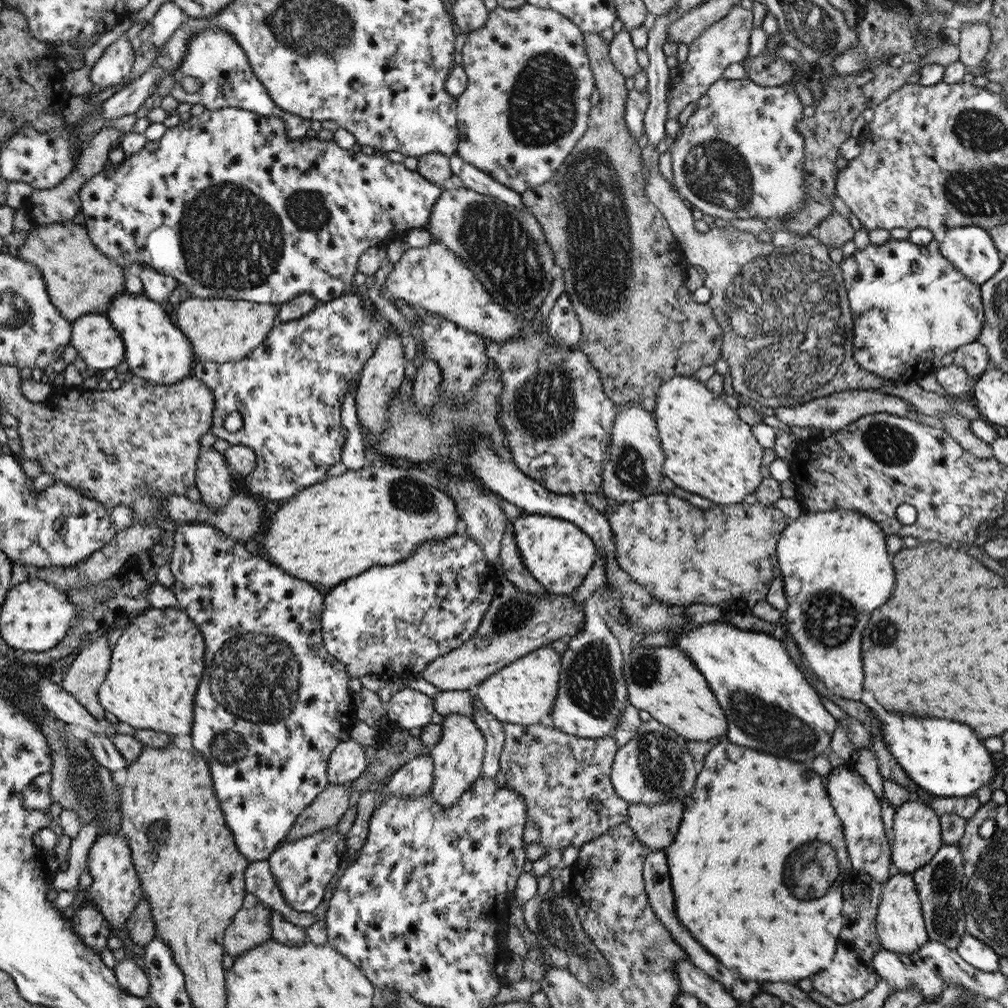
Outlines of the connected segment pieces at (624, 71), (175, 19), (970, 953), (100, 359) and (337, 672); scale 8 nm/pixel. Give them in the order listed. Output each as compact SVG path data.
M628 30L615 34L609 42L608 54L612 64L624 78L632 78L644 69L643 64L637 61L637 48L634 46Z
M166 1L154 14L150 21L152 30L150 39L154 48L159 49L165 42L173 36L174 31L181 25L185 18L180 6L176 6L172 1Z
M966 933L957 946L957 953L968 964L984 972L998 971L1000 968L1000 955L991 946L984 944L979 938Z
M88 313L74 321L71 344L91 372L115 368L125 360L125 342L106 314Z
M180 523L173 537L173 553L169 565L174 575L174 584L170 588L178 600L177 608L186 611L197 626L202 626L201 633L206 634L206 678L202 678L202 690L198 690L198 702L194 702L194 734L190 734L192 743L195 750L202 752L210 765L214 791L224 812L226 825L232 831L240 853L248 860L262 861L267 859L286 839L286 834L289 834L300 815L313 805L313 802L329 785L329 759L339 746L342 732L350 730L353 727L352 722L356 722L354 700L348 688L350 676L345 666L334 658L325 646L324 631L321 626L325 596L322 596L312 583L286 573L285 570L274 565L274 562L268 561L261 555L255 556L241 542L230 539L229 535L224 534L217 527L208 526L205 523Z

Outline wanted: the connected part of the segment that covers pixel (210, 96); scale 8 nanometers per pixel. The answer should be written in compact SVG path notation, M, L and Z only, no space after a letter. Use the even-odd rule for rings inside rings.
M210 28L194 34L194 37L190 38L184 59L183 64L174 72L176 83L174 83L171 92L171 95L178 99L178 102L187 102L191 105L202 103L206 109L210 110L226 107L241 108L267 117L282 118L287 134L295 139L306 136L306 132L311 129L312 121L306 120L298 114L287 113L273 101L265 85L250 67L248 55L242 50L241 44L237 42L236 38L232 38L228 32L218 30L218 28ZM186 76L194 76L200 80L201 88L198 92L190 94L180 87L180 80Z

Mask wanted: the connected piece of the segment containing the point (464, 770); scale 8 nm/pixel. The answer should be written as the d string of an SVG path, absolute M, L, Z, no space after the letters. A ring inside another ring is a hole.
M462 714L444 715L440 741L430 748L431 762L433 763L433 782L430 791L442 809L448 809L458 804L458 798L468 791L476 780L479 780L482 771L482 762L485 754L486 742L482 731L477 727L473 718Z

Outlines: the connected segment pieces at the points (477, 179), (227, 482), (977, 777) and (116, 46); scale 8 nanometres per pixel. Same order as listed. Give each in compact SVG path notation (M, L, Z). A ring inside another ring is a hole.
M456 153L449 157L449 164L452 173L460 177L463 186L467 189L474 190L478 194L486 194L486 196L498 198L504 204L514 206L517 210L524 208L525 204L520 193L492 179L476 166L472 166L472 163L460 158Z
M214 447L202 451L201 460L198 461L196 486L201 500L212 509L222 509L230 497L234 495L233 482L230 479L232 470L228 468L228 461L224 453L218 452Z
M874 712L882 727L882 735L896 761L906 770L908 777L937 797L964 797L976 795L980 788L994 789L999 785L997 756L990 753L970 726L940 718L906 718L900 714L879 715Z
M124 33L117 41L112 42L90 70L88 76L101 90L122 84L123 78L133 70L137 59L130 38L129 33Z

